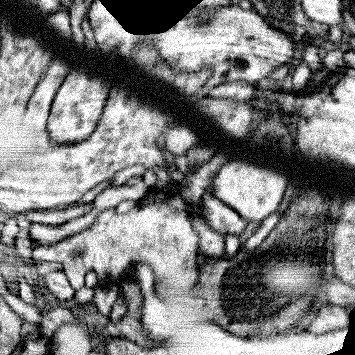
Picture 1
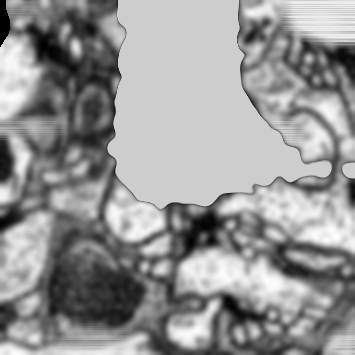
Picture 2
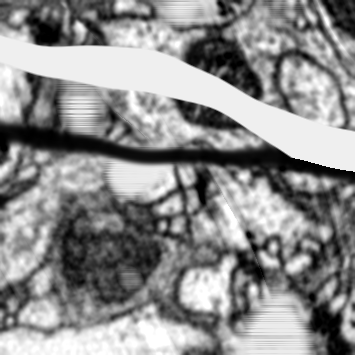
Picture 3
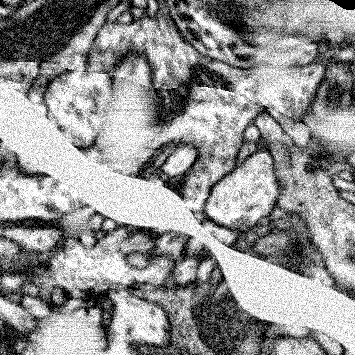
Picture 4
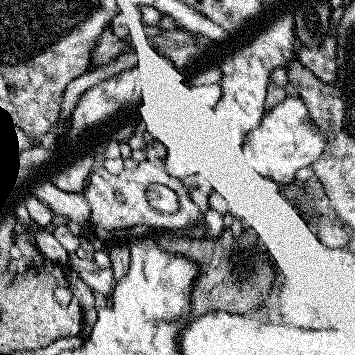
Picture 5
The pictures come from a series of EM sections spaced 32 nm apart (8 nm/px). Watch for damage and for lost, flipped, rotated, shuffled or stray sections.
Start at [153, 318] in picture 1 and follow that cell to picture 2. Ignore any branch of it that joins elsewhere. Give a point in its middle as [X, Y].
[189, 331]

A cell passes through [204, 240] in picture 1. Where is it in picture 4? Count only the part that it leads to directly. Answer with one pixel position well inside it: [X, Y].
[184, 271]

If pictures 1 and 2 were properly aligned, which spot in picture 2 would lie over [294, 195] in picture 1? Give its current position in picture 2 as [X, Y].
[96, 227]

